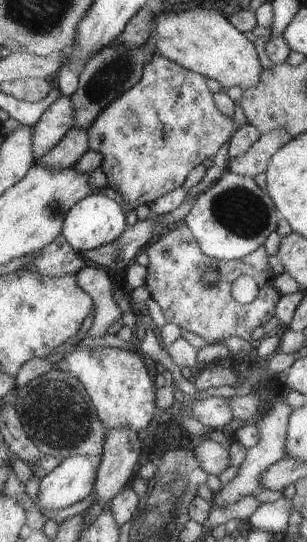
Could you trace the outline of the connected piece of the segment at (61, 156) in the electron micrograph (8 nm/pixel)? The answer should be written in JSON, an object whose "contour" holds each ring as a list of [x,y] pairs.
{"contour":[[[70,129],[61,141],[50,151],[40,154],[37,162],[48,169],[68,169],[78,163],[82,155],[90,150],[88,147],[88,129]]]}

